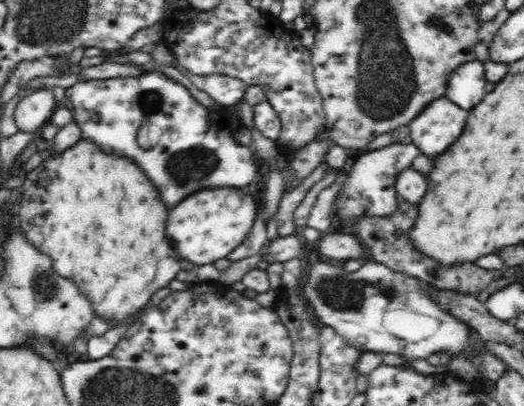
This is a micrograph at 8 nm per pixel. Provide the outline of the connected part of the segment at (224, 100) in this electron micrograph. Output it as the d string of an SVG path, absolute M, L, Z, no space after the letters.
M177 60L174 67L221 106L237 106L245 97L247 86L241 80L224 75L194 76L178 64Z

